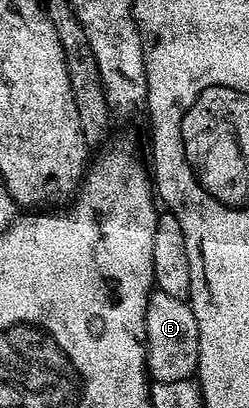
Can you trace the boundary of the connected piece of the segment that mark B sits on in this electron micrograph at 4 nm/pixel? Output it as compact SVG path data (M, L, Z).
M163 290L151 292L145 313L146 365L153 382L173 382L191 379L197 374L199 363L199 329L196 315L189 302L168 297Z

